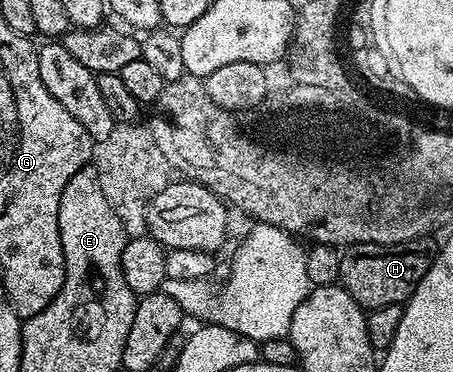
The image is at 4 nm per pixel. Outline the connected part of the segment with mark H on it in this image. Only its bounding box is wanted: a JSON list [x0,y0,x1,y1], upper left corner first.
[339,242,431,310]

